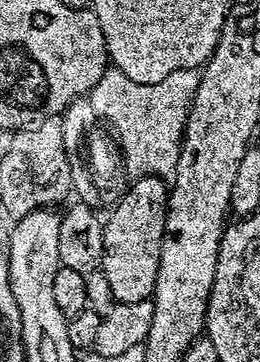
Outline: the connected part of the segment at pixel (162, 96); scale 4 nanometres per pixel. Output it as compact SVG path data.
M108 69L89 93L88 98L96 115L103 120L106 118L114 126L112 131L121 148L124 171L134 179L145 175L170 177L174 174L182 148L182 132L186 129L186 111L178 111L178 81L179 73L168 73L164 81L137 83L128 78L123 71Z

